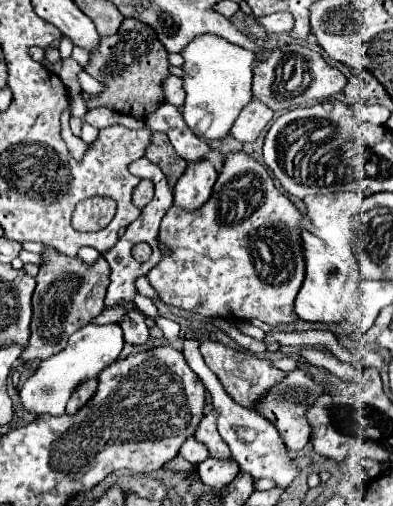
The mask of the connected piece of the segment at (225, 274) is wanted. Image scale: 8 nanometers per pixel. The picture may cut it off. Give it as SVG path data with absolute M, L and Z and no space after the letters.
M230 153L228 159L224 161L224 167L218 175L218 181L214 185L214 193L212 197L208 199L208 203L202 205L202 209L198 211L182 211L182 209L168 209L168 213L162 217L162 223L160 223L160 233L158 233L158 239L160 243L168 249L168 253L162 255L160 263L148 271L148 281L150 285L160 293L160 299L168 305L174 305L178 309L184 309L184 311L192 311L192 313L198 313L202 317L222 317L222 319L230 319L230 321L250 321L250 319L260 319L272 327L280 325L280 323L290 323L294 321L296 313L294 313L294 297L302 285L302 279L304 279L304 261L300 257L300 219L302 219L302 213L288 201L286 195L282 195L276 187L274 187L274 181L272 177L268 175L268 169L264 165L260 165L258 161L254 161L252 157L244 155L244 153Z

